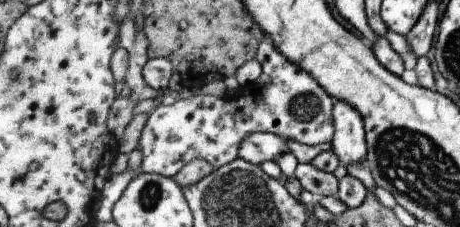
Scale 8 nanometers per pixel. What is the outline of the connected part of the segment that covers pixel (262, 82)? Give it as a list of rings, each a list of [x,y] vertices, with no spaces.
[[[268,34],[259,46],[257,60],[262,67],[261,75],[255,82],[238,89],[234,95],[225,99],[196,95],[156,108],[140,137],[140,171],[174,178],[187,163],[201,158],[219,169],[239,158],[245,138],[255,132],[271,132],[283,139],[307,145],[332,143],[336,132],[334,97],[309,72],[291,63]]]

